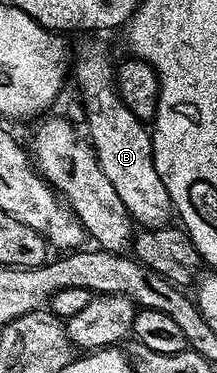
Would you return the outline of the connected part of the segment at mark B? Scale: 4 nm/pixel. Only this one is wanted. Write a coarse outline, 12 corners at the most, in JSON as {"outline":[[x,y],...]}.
{"outline":[[86,46],[72,66],[88,141],[142,228],[172,218],[147,123],[120,100],[115,63]]}

